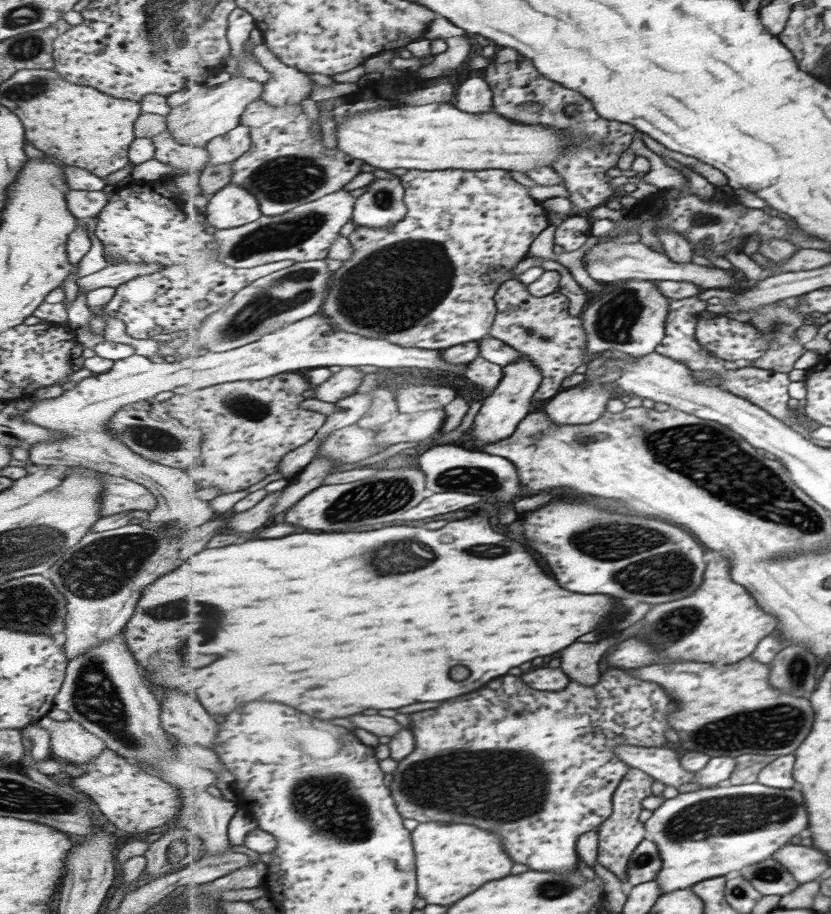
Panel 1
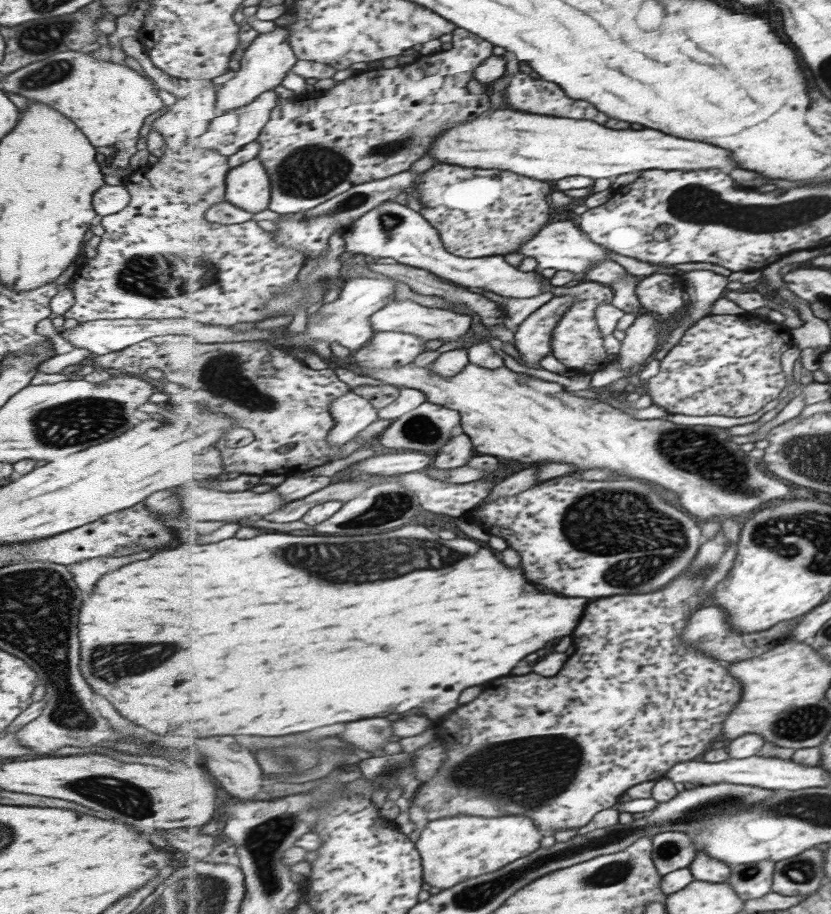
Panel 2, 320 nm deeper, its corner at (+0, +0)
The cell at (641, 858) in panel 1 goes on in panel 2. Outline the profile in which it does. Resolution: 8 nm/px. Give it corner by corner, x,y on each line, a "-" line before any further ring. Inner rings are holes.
670,830
656,835
653,841
654,861
663,876
690,867
697,858
698,849
689,833

